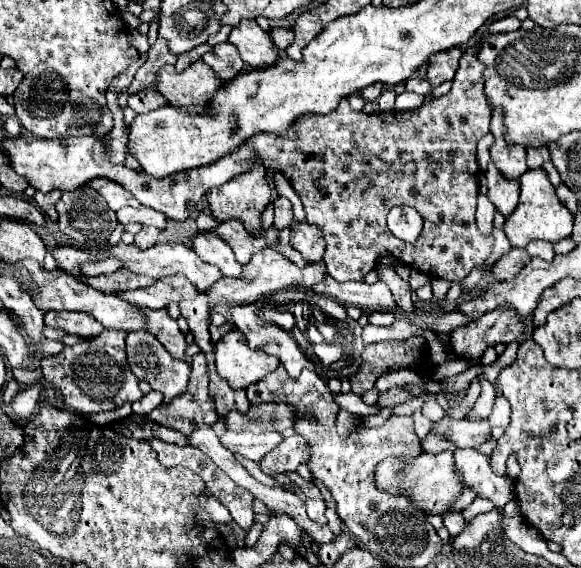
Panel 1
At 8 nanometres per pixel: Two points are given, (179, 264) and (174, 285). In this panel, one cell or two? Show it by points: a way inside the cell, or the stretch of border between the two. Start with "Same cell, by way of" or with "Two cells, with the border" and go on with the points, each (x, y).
Two cells, with the border (155, 280), (174, 276), (175, 274), (182, 274), (182, 276), (185, 276), (198, 288), (198, 291)

